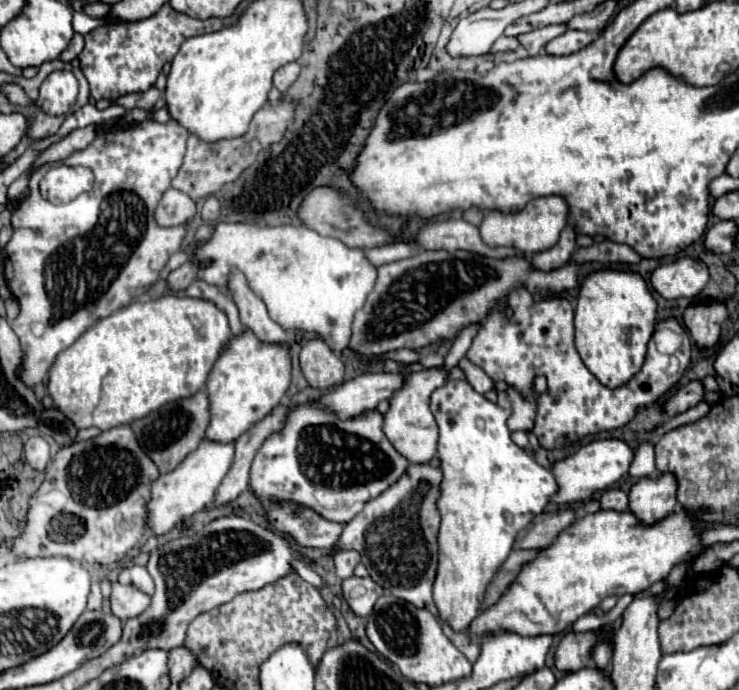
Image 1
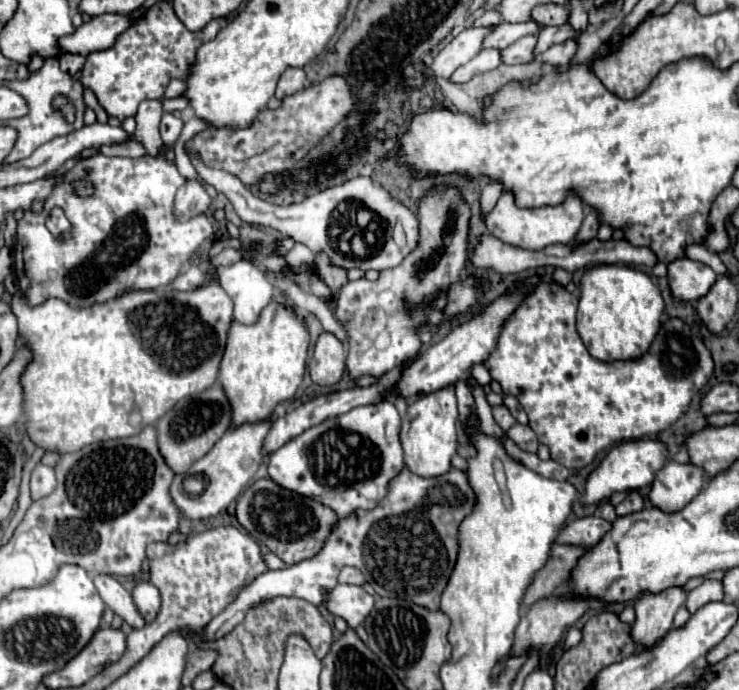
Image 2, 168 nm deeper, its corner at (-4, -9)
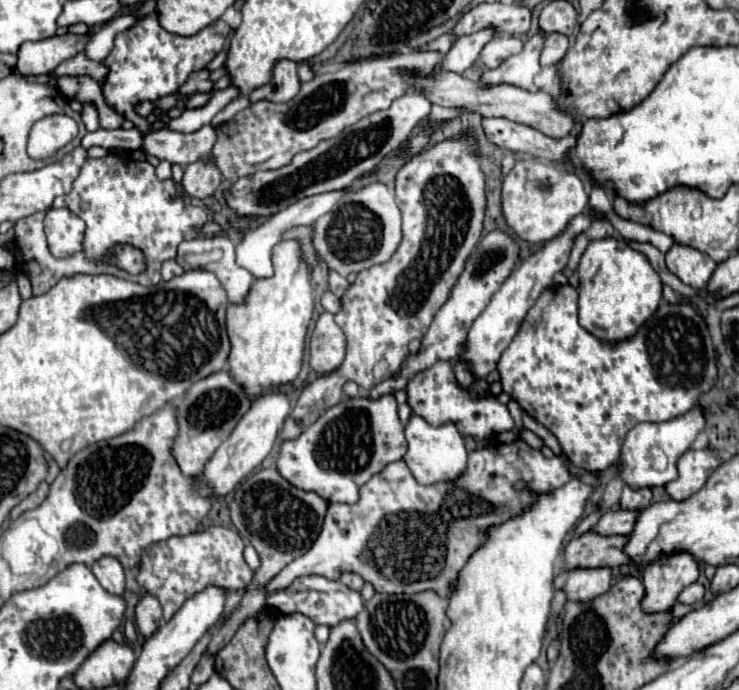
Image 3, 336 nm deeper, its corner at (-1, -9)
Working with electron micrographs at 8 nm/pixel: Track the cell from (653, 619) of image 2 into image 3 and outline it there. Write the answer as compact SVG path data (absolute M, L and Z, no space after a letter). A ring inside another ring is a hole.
M677 553L663 561L651 563L643 569L643 611L665 613L677 603L679 593L695 583L699 577L699 563L687 555Z

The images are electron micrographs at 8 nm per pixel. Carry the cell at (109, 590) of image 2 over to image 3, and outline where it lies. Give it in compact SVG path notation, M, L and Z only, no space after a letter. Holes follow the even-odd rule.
M101 557L93 567L91 567L93 575L97 577L97 581L101 583L101 587L111 593L121 597L123 589L125 589L125 573L123 567L119 565L119 561L115 561L113 557Z

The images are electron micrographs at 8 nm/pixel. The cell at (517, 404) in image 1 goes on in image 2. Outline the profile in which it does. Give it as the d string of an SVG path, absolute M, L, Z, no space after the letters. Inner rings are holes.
M500 405L500 407L492 407L492 413L494 413L494 421L496 421L504 431L508 431L508 429L516 423L516 419L512 419L510 411L508 411L504 405Z

